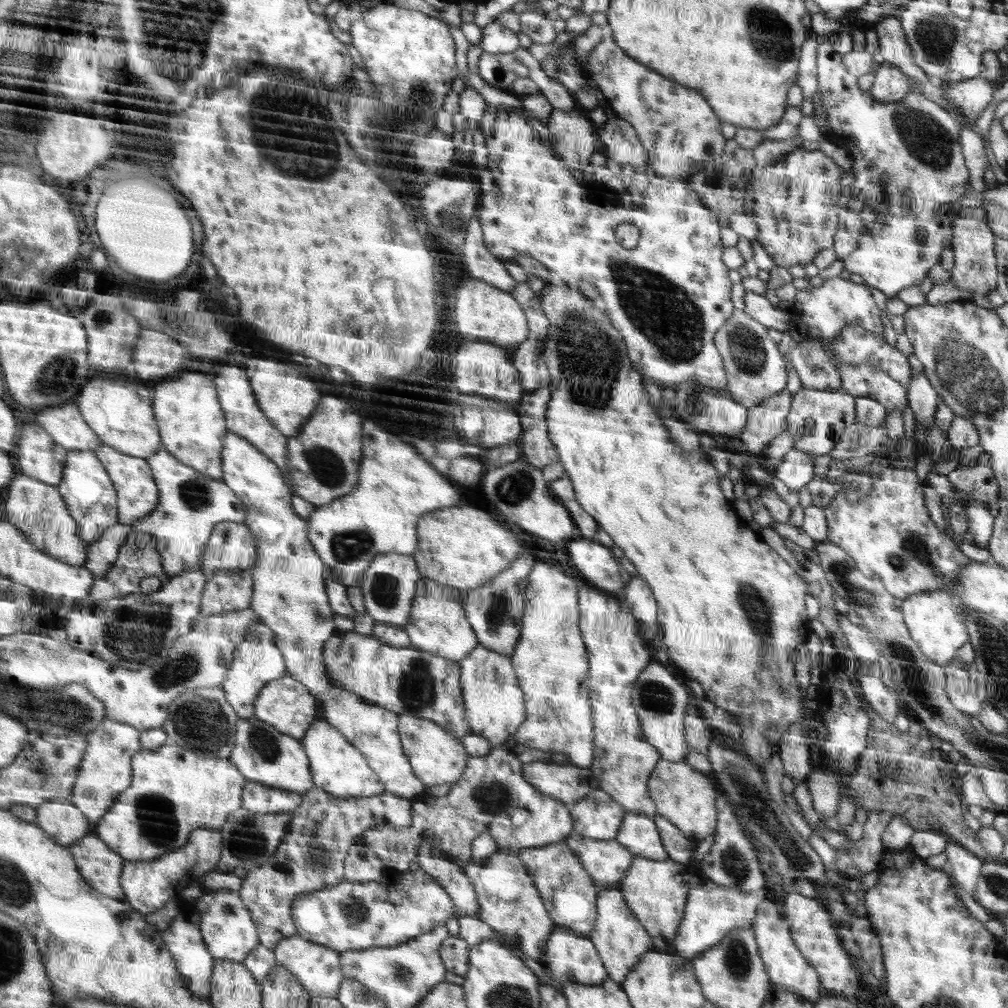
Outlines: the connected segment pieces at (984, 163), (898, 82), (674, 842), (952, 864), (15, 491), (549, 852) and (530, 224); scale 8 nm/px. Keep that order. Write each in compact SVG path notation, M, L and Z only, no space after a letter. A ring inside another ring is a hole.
M963 128L961 143L963 144L963 154L966 158L968 173L972 174L969 185L976 192L988 190L985 177L987 176L988 158L984 149L983 138L974 129Z
M881 64L875 76L876 80L869 93L876 102L896 104L902 102L910 92L908 76L890 64Z
M657 814L654 819L655 824L658 826L660 836L662 837L664 848L667 849L670 858L676 862L689 865L696 844L691 839L687 839L685 834L665 816Z
M950 840L945 846L947 868L959 885L974 897L983 861L962 845Z
M17 476L8 490L8 521L27 534L38 548L66 564L86 567L92 543L79 534L78 522L72 517L59 487L33 476Z
M565 842L549 844L543 847L520 849L516 852L524 864L528 864L527 872L532 872L532 880L536 880L536 888L540 888L540 896L544 896L544 904L548 904L548 912L556 927L564 928L572 933L589 937L596 923L596 890L592 878L581 865L580 859L568 848Z
M486 107L481 119L482 134L484 134L484 142L486 150L488 150L488 170L491 170L495 184L500 190L490 196L481 198L480 210L478 218L480 218L481 229L483 232L483 241L485 247L490 254L493 254L504 264L506 260L516 262L517 254L527 254L530 258L535 258L540 264L543 264L549 272L555 277L560 278L566 285L574 285L579 280L588 280L598 288L600 294L600 304L606 315L610 317L611 323L618 329L620 336L626 341L627 355L630 357L634 367L644 377L661 384L666 388L676 388L680 383L694 381L701 387L711 389L726 389L727 376L724 370L723 360L719 350L714 342L716 331L725 325L731 318L734 308L730 302L730 288L732 282L728 280L728 267L724 262L723 252L724 243L720 240L720 224L718 224L718 216L716 211L712 211L700 200L697 192L688 184L687 180L672 179L665 176L654 176L649 180L648 187L643 192L643 202L641 205L631 206L630 204L619 202L613 198L607 198L599 201L594 198L593 186L589 182L580 183L568 172L558 160L556 156L546 148L540 146L540 136L538 132L534 132L528 124L526 118L518 114L516 109L491 109ZM623 223L630 223L639 230L639 241L634 248L624 248L615 236L615 232Z

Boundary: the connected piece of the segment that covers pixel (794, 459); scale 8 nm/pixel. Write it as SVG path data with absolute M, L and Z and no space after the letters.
M793 448L785 454L784 460L776 466L773 473L790 490L798 492L813 479L814 460L808 453Z

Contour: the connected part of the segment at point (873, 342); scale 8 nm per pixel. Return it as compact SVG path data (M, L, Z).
M847 326L837 338L816 342L806 339L802 343L793 345L789 351L791 364L800 377L803 388L814 388L816 390L830 390L842 388L842 376L838 372L836 361L843 363L870 363L876 368L887 372L892 378L899 381L904 387L911 382L913 370L910 370L910 358L902 356L896 347L886 344L882 334L868 332L859 326Z

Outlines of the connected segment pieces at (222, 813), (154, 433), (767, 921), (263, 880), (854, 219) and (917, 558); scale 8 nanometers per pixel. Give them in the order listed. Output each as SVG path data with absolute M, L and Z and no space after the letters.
M165 744L156 750L143 749L133 760L135 780L132 786L120 795L116 804L102 819L98 835L107 841L116 852L131 861L159 859L178 851L185 845L190 832L196 829L220 831L230 816L241 807L241 796L247 778L238 766L228 759L202 758L198 754L180 748L179 744Z
M98 378L84 388L80 406L84 408L82 411L86 420L96 429L104 444L129 455L149 459L164 448L154 396L150 388L134 382Z
M765 898L758 908L754 926L751 929L755 932L759 955L770 980L776 982L780 989L804 996L804 999L818 1003L821 998L820 982L818 982L819 974L816 974L815 967L807 960L807 957L804 957L799 948L796 948L795 939L790 936L788 926L784 924L776 904Z
M313 787L310 791L306 791L303 795L303 802L299 804L299 807L291 813L291 824L290 830L286 834L283 842L276 847L275 854L267 860L266 863L261 864L258 867L252 867L248 870L247 875L244 879L241 879L241 888L240 888L240 898L245 904L245 907L248 909L252 920L256 923L256 930L258 931L259 942L264 945L266 948L274 949L281 940L290 938L297 934L297 926L292 916L292 906L296 899L300 895L307 894L308 892L320 890L324 887L334 886L339 882L342 882L346 879L346 860L349 855L350 848L357 842L357 839L361 838L365 832L371 830L371 828L376 828L377 826L384 826L389 824L394 828L408 828L413 822L412 814L412 799L406 797L400 797L385 791L382 795L372 796L372 797L346 797L340 798L338 796L332 796L331 793L326 792L324 789Z
M845 208L839 214L839 234L835 235L835 247L839 259L850 256L859 245L859 237L867 231L860 213L854 213Z
M890 464L880 475L880 479L871 485L868 494L855 504L848 502L844 481L840 480L836 497L823 509L827 521L827 541L840 545L840 548L850 553L852 560L859 566L860 573L866 577L878 575L887 591L899 602L908 596L944 590L957 583L960 570L968 566L971 560L964 556L950 536L939 532L932 521L928 512L928 492L924 492L926 482L921 481L915 470L901 469Z

